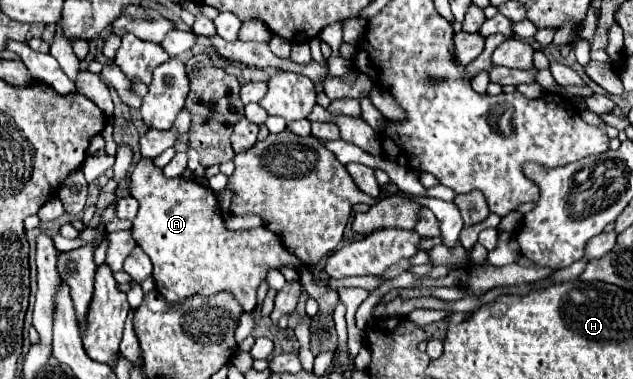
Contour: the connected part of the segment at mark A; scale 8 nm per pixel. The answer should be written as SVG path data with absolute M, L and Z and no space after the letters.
M142 158L134 166L130 194L140 202L132 234L136 234L138 246L154 264L156 290L170 304L192 296L210 298L218 292L230 292L244 310L252 310L256 306L256 290L268 278L270 270L288 266L300 272L304 266L264 226L246 232L226 230L218 202L204 186L186 178L164 178L162 170L148 158Z

